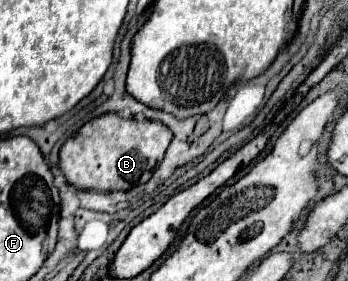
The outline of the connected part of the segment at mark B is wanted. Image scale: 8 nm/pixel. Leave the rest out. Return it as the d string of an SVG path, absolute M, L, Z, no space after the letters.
M105 113L87 121L73 137L63 143L59 151L59 169L77 189L127 191L151 179L155 167L163 161L171 139L173 133L161 121L137 121L123 119L117 113Z

